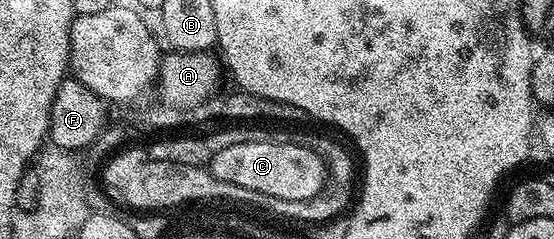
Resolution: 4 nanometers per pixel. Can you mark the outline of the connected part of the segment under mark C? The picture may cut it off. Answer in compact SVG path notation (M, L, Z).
M235 142L235 146L227 146L212 156L207 167L219 182L231 182L231 186L244 186L246 190L291 202L322 195L327 183L326 160L302 144Z

